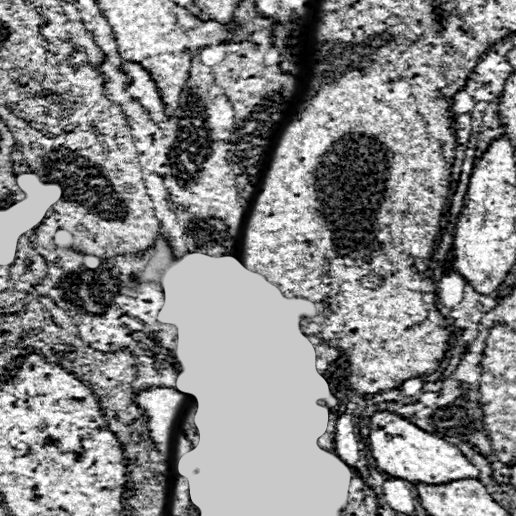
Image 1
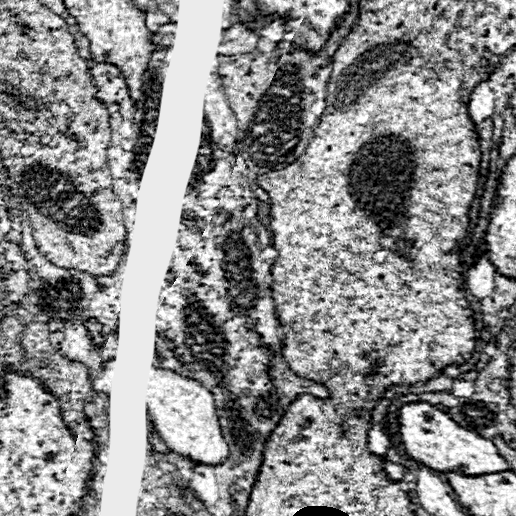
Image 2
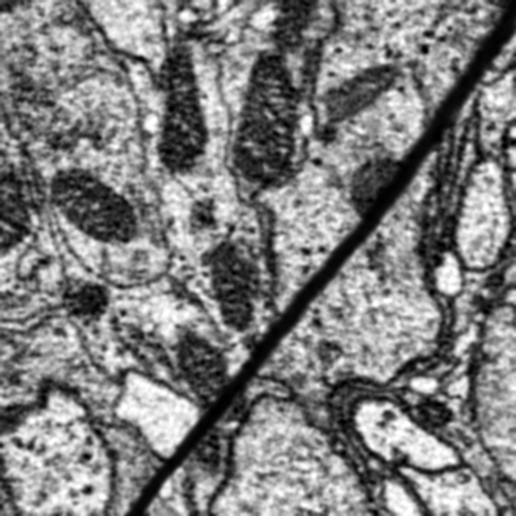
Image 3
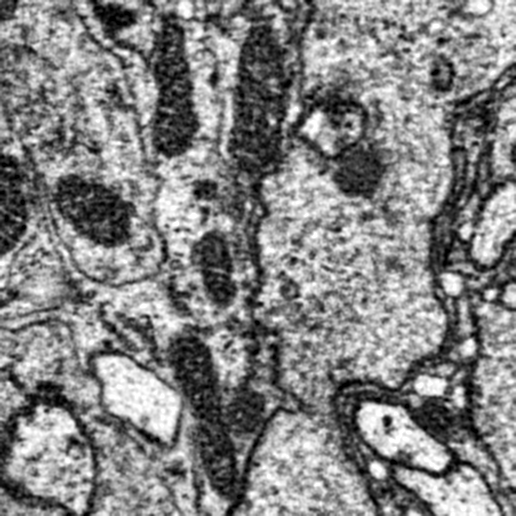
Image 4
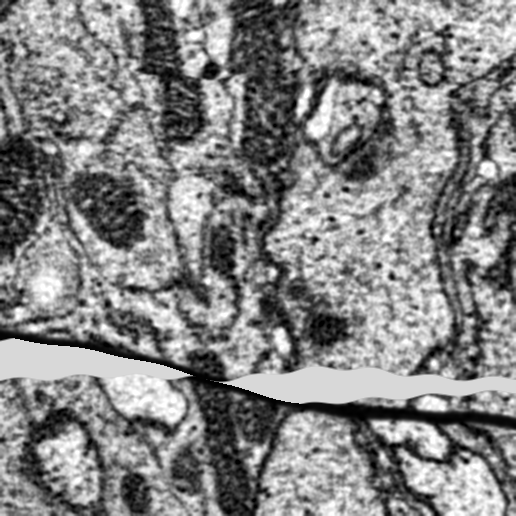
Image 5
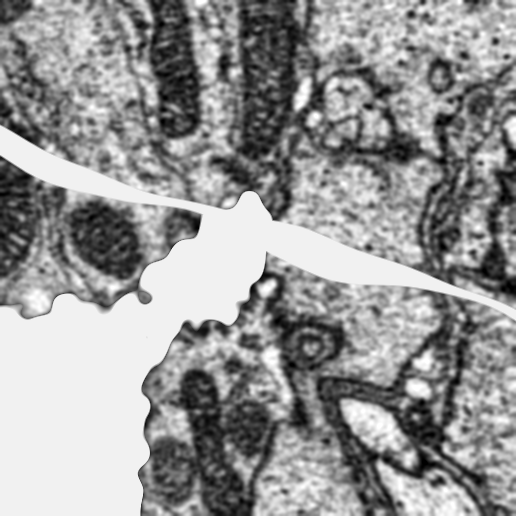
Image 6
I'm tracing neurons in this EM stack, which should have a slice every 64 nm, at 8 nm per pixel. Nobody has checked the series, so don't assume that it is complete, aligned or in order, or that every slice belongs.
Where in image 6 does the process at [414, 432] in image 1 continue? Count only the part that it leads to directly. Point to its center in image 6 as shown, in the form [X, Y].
[376, 428]

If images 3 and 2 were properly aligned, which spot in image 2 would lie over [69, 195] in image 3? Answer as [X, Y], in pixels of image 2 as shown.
[46, 199]

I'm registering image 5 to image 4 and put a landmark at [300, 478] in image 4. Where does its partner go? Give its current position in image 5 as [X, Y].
[309, 476]

